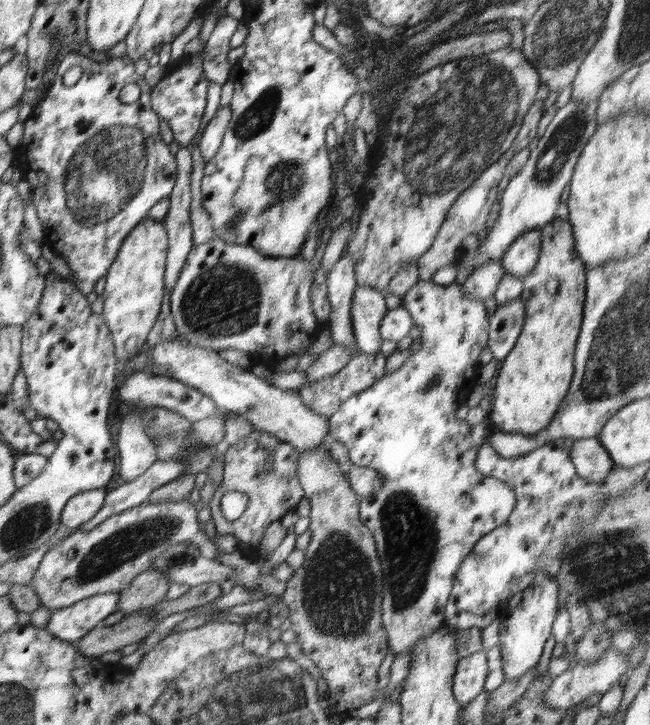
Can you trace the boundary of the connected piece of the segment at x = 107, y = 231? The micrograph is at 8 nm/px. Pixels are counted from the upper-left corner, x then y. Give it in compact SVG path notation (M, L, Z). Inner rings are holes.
M78 51L67 53L58 64L56 77L44 99L33 106L24 121L24 138L14 149L14 165L30 185L45 243L56 256L67 261L74 273L71 282L84 296L92 293L96 282L105 277L132 228L147 218L148 211L156 202L169 196L178 176L175 156L161 138L161 118L151 107L153 88L143 76L136 74L134 63L126 55L108 62L96 62ZM73 66L84 69L82 78L73 86L66 86L62 82L63 76ZM132 82L140 86L140 98L130 104L122 103L118 94Z

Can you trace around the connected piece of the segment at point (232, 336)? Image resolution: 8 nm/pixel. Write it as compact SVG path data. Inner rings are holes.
M216 237L192 247L170 296L171 314L178 334L192 345L208 347L216 352L226 349L254 352L272 346L280 359L294 354L304 356L315 344L323 326L314 315L310 297L316 268L321 266L322 251L321 247L317 248L310 260L300 255L267 257L252 246L228 243Z

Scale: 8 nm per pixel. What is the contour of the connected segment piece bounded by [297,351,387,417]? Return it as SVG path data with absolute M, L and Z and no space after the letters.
M381 351L370 355L358 354L358 356L352 357L344 368L331 377L322 377L320 380L303 383L301 387L297 388L297 396L300 396L304 406L308 406L314 414L318 413L326 417L332 416L347 398L371 387L384 376L386 359Z

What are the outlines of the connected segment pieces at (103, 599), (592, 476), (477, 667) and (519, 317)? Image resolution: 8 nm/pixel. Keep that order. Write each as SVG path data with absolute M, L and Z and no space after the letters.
M120 592L96 593L67 608L57 609L44 626L56 638L75 643L115 612Z
M596 437L575 440L570 457L578 476L587 480L587 483L604 483L610 470L616 467L610 453Z
M486 651L474 652L457 662L453 695L460 706L468 705L484 690L488 676Z
M520 296L500 305L490 316L487 346L492 351L492 358L504 360L510 354L522 332L525 318L526 305Z

